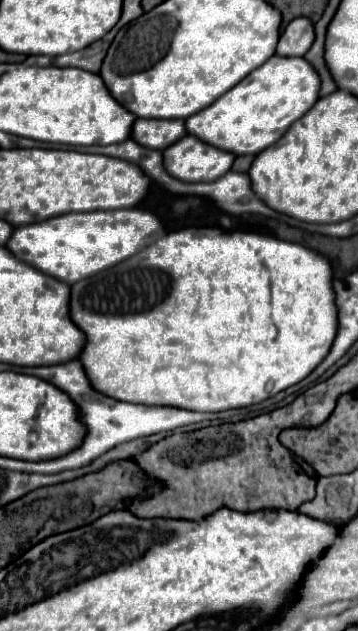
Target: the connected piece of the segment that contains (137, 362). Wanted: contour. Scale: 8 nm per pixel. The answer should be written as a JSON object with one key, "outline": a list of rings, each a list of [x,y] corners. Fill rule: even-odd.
{"outline":[[[201,226],[201,228],[183,228],[171,230],[163,240],[151,244],[139,252],[139,256],[131,256],[131,260],[123,260],[115,268],[107,268],[87,280],[79,280],[79,284],[71,286],[69,294],[69,316],[75,326],[85,334],[85,346],[79,354],[79,360],[87,372],[87,378],[99,392],[123,402],[141,402],[147,406],[173,406],[193,412],[221,412],[231,408],[245,408],[251,404],[259,404],[269,396],[279,394],[281,390],[301,382],[309,372],[317,368],[317,364],[327,356],[335,332],[337,332],[337,308],[335,308],[335,292],[331,286],[331,264],[325,256],[293,242],[285,242],[273,236],[263,236],[257,232],[223,232],[221,228]]]}

